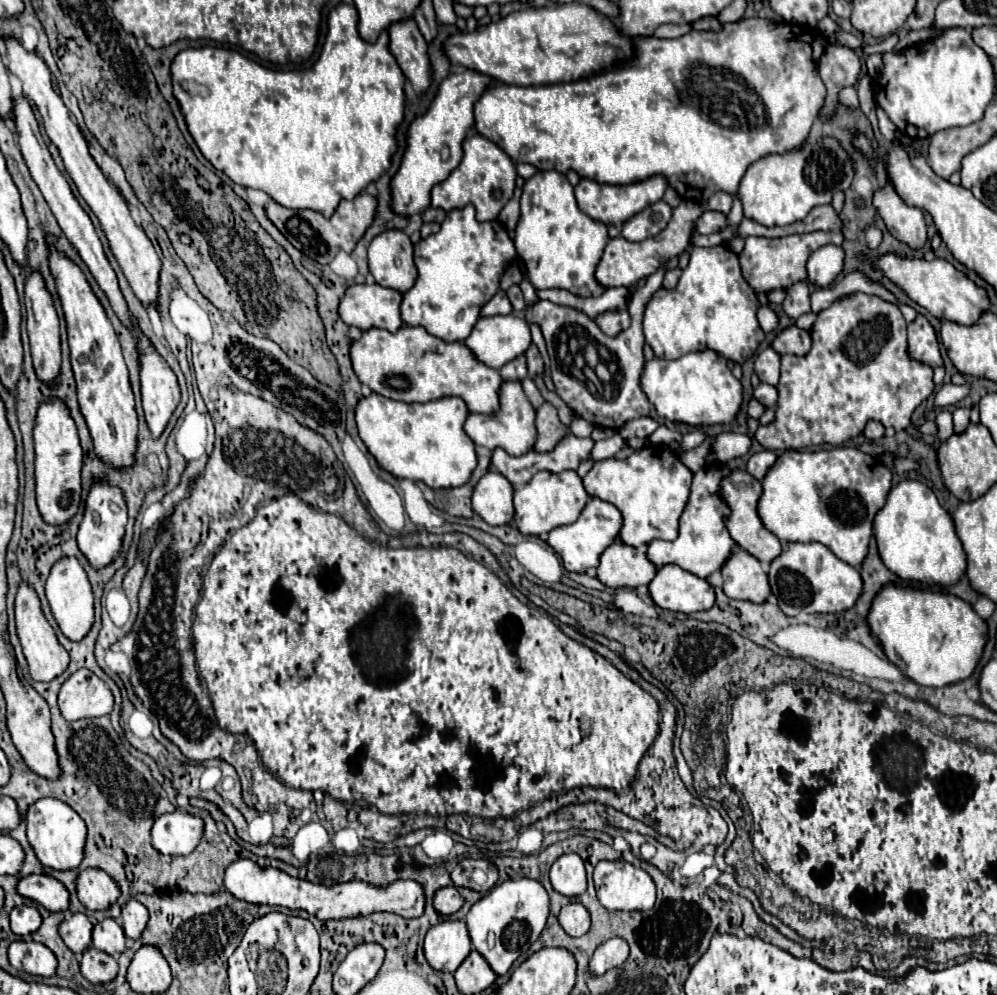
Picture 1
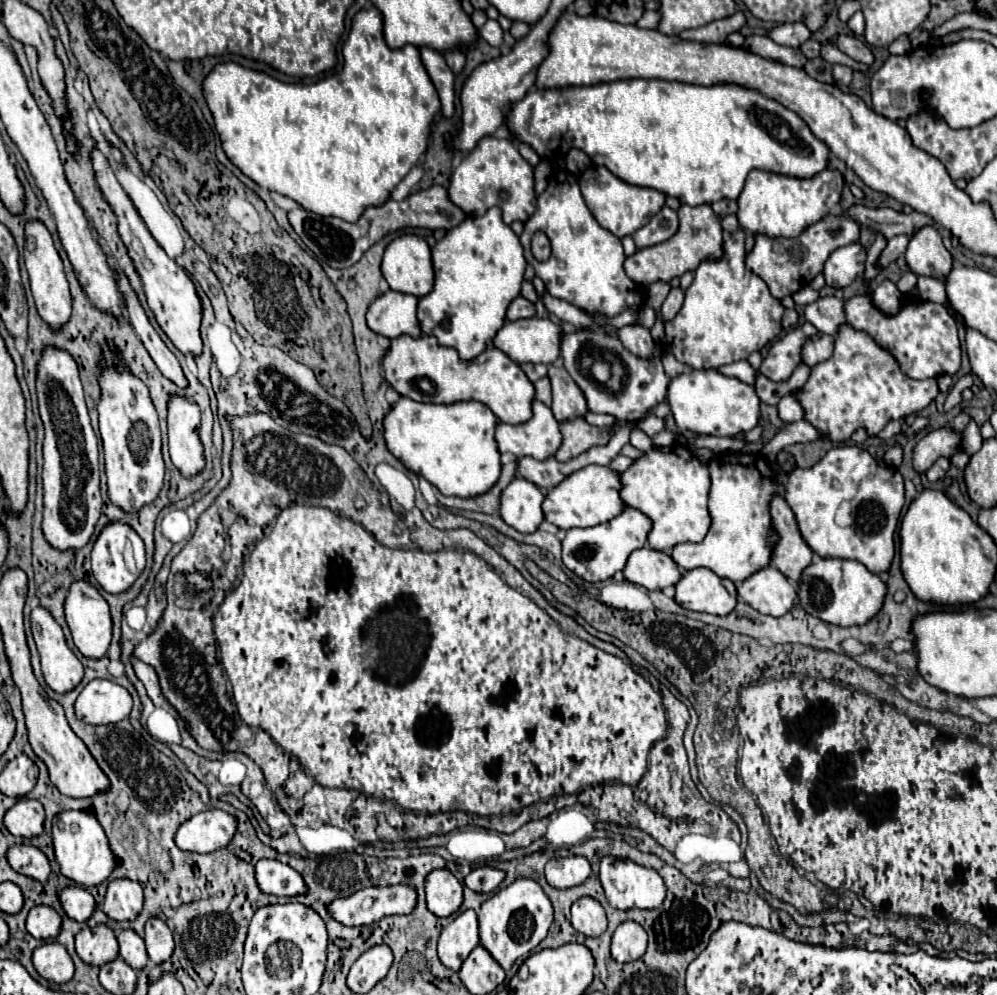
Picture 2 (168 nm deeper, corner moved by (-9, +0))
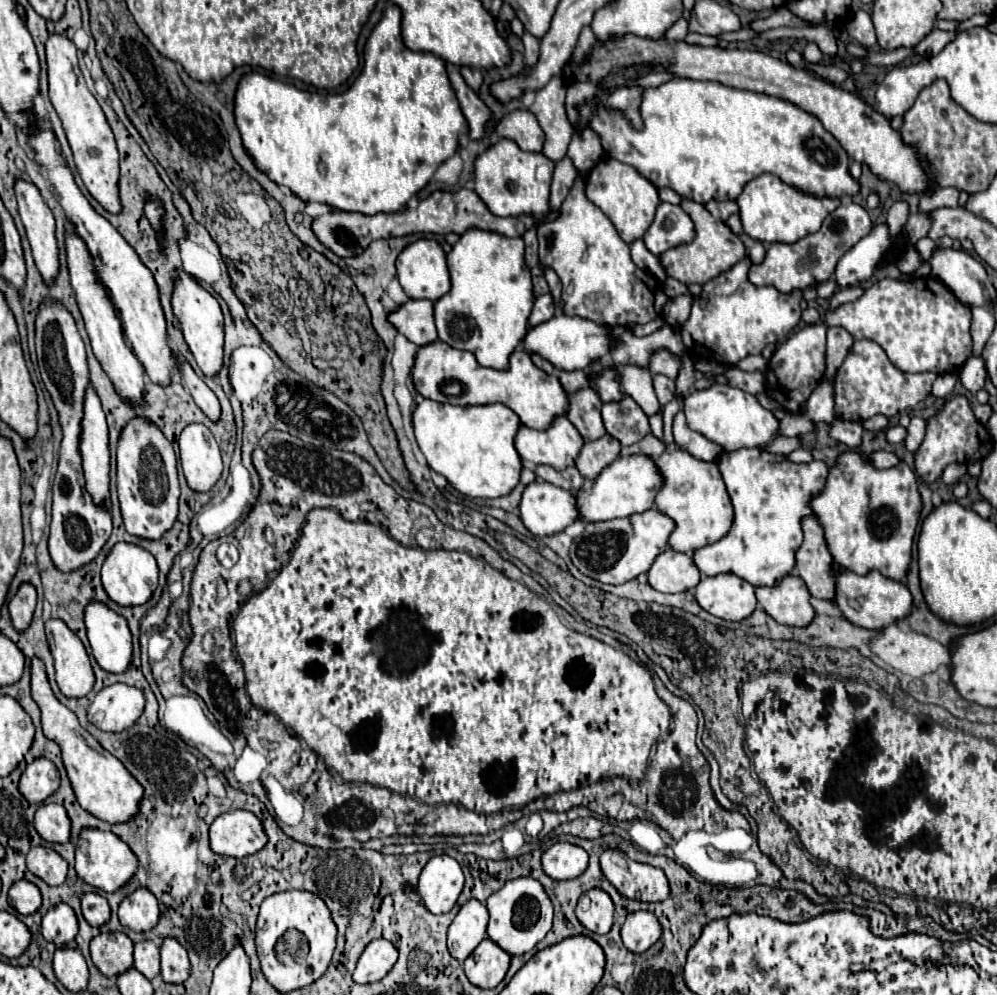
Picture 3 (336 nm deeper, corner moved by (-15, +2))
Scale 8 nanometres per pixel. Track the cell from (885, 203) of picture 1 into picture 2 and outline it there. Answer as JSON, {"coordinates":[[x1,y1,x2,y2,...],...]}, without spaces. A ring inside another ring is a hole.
{"coordinates":[[925,226,917,234,911,236,909,248,903,254,907,266,917,276,931,276,945,282,953,268,953,256,943,246,941,236,935,228]]}

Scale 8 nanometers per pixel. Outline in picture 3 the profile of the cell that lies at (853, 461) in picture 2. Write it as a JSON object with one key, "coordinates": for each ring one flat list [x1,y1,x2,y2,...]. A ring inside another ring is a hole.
{"coordinates":[[859,450,839,454,837,464,829,468,823,490,811,498,811,510,817,516,825,532,827,548,839,566,855,570,857,574,879,570,885,578,905,580,921,512,915,474,905,462,899,462,889,470,877,470]]}

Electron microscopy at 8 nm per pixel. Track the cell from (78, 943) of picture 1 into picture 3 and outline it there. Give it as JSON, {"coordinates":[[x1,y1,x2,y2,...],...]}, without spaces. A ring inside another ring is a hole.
{"coordinates":[[101,932,93,936,89,950,93,964,109,978,133,966,133,942,123,932]]}

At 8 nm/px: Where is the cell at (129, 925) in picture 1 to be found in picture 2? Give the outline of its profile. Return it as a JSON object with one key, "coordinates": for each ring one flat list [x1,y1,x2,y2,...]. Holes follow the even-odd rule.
{"coordinates":[[151,918,147,922,145,944,147,944,147,952,149,952,149,958,153,964,163,964,165,960,169,960,173,954,173,948,175,948,171,930,159,918]]}

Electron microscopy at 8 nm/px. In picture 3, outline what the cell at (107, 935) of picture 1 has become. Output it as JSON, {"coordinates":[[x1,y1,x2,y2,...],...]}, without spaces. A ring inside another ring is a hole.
{"coordinates":[[141,940,135,942,135,952,133,952,135,964,133,968,139,970,145,978,153,978,159,974,159,946,153,940]]}

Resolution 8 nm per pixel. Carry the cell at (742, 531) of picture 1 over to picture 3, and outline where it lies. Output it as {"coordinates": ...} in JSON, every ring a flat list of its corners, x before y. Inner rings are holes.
{"coordinates":[[805,516,801,526,805,538,795,556,795,570,807,584,811,596,831,600,835,596,837,566,833,566,833,558,827,550,823,528,813,516]]}

